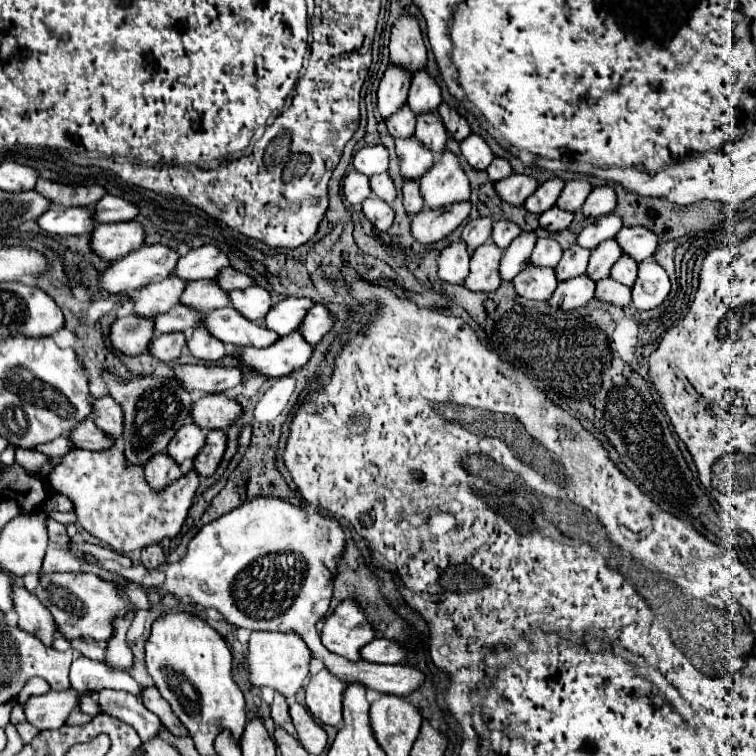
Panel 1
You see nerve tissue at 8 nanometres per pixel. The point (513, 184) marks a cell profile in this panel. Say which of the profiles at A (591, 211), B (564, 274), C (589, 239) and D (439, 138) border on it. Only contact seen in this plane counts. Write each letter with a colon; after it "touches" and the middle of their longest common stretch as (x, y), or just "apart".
A: apart
B: apart
C: apart
D: apart

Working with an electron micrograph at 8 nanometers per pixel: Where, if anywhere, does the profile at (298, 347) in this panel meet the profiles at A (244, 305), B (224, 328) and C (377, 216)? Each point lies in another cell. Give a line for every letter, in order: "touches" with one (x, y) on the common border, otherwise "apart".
A: apart
B: touches (259, 347)
C: apart

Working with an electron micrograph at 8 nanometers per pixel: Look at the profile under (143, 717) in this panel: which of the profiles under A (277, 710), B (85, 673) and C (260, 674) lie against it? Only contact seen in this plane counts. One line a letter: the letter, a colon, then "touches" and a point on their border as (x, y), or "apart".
A: apart
B: touches (121, 690)
C: apart

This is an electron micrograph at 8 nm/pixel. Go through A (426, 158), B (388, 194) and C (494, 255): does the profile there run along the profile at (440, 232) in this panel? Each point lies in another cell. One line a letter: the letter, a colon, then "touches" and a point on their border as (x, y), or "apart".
A: apart
B: apart
C: apart

